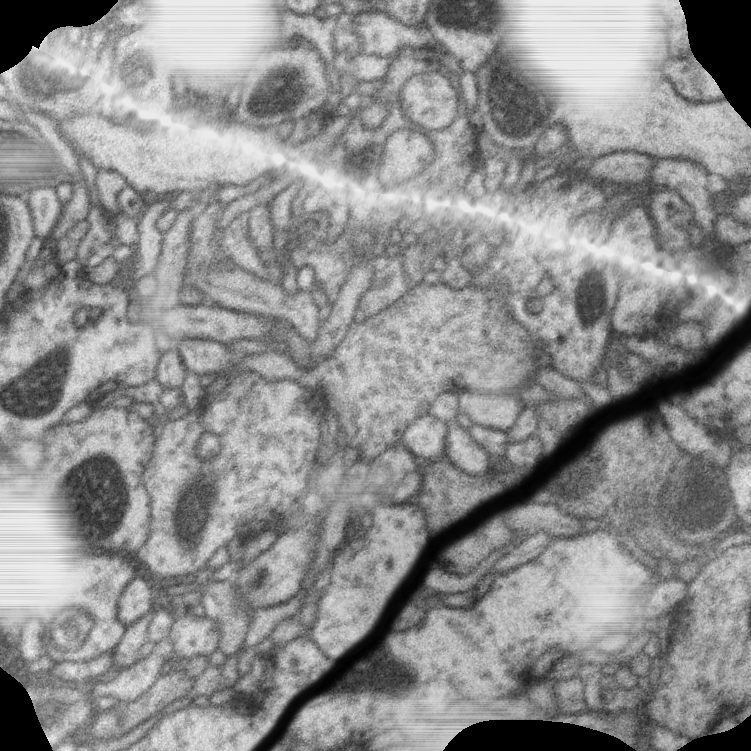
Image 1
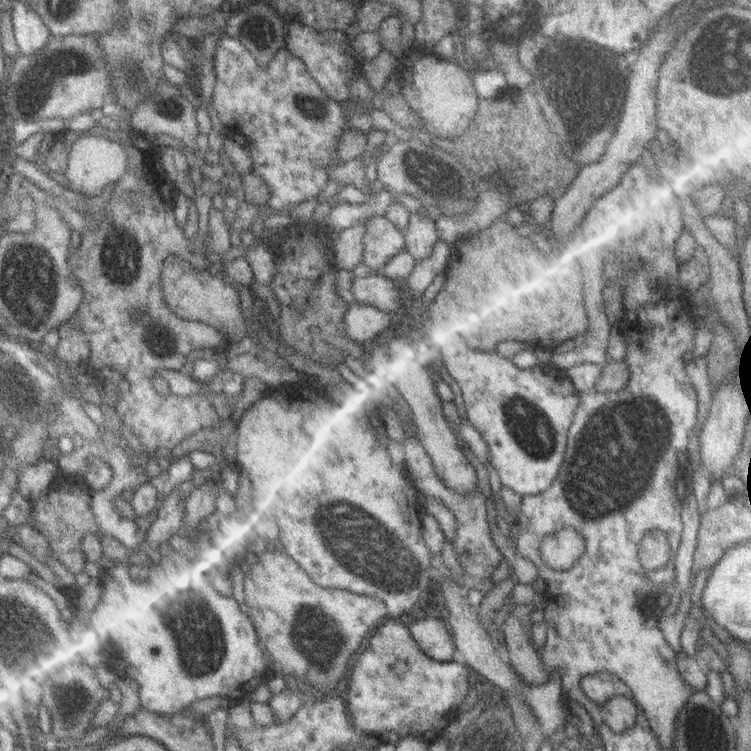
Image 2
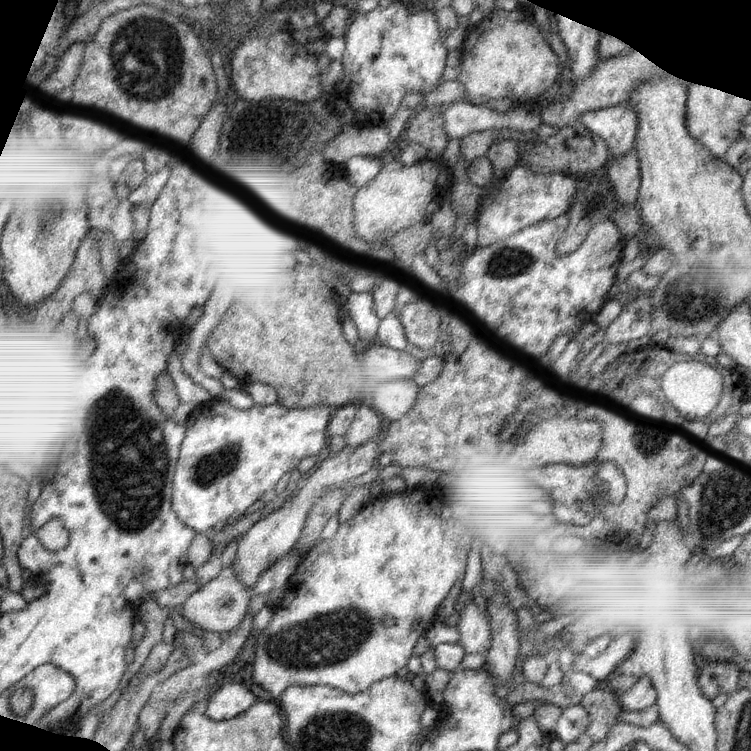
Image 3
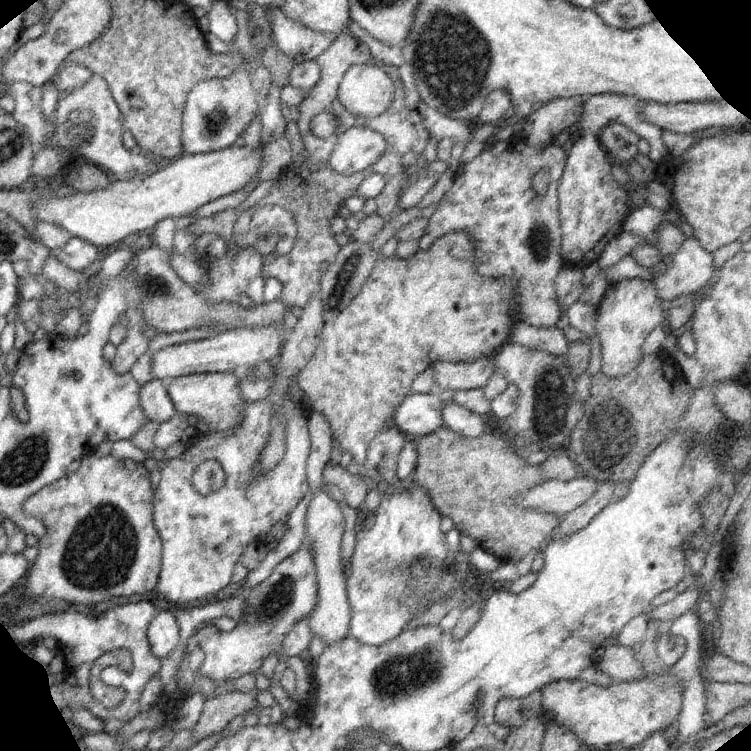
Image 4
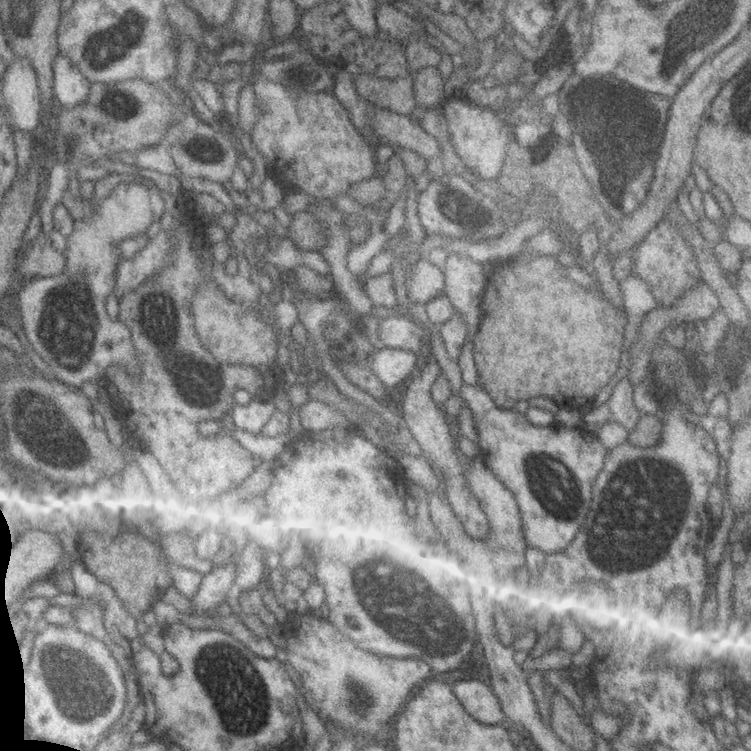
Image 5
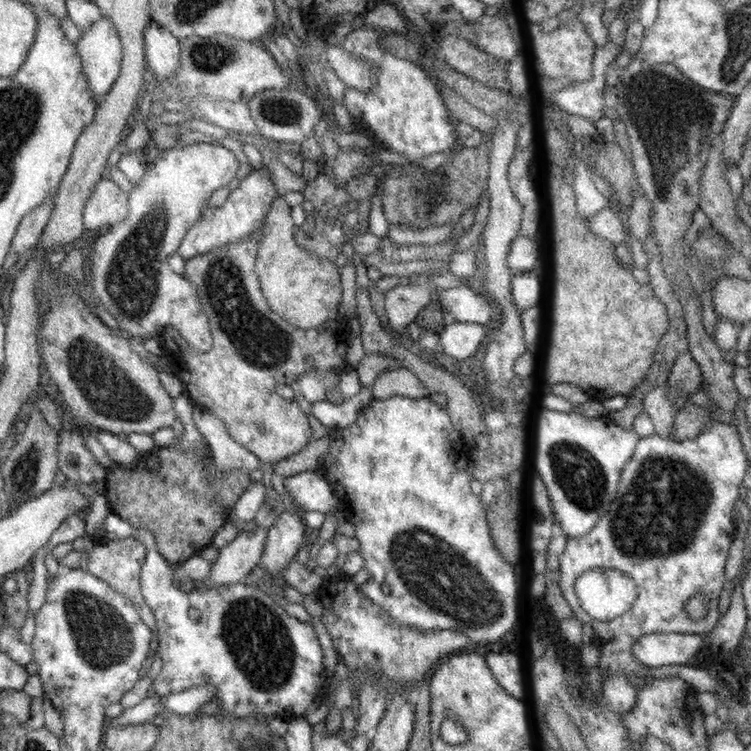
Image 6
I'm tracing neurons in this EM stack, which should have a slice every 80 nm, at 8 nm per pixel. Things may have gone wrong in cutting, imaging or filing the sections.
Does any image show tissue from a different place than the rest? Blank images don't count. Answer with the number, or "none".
none

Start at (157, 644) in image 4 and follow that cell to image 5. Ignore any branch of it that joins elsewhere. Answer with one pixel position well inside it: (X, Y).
(481, 701)

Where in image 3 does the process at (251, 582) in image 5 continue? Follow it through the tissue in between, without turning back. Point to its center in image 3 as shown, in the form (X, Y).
(472, 625)

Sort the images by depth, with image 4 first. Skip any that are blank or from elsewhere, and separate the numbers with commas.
4, 1, 3, 2, 5, 6

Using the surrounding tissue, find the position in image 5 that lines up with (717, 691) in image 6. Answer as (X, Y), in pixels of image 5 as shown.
(720, 697)

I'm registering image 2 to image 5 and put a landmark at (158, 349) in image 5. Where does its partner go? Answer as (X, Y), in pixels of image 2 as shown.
(119, 304)

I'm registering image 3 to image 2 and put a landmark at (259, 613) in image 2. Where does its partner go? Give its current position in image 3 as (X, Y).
(394, 744)

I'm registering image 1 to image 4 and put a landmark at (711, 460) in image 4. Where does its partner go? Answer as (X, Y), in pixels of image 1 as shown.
(677, 517)

